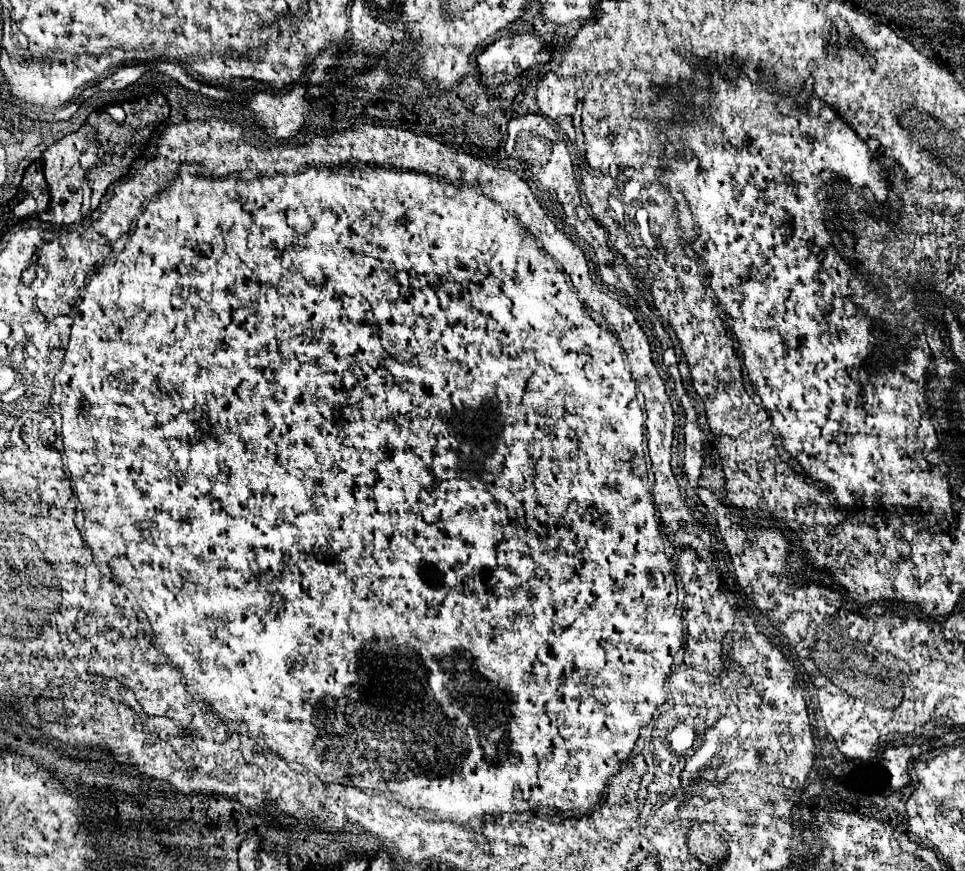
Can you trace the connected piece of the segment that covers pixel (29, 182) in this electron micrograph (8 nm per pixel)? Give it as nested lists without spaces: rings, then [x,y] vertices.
[[[35,160],[23,174],[23,184],[21,184],[21,194],[17,196],[17,200],[21,200],[25,194],[27,196],[33,196],[35,202],[37,202],[37,212],[47,212],[49,208],[49,186],[47,182],[43,180],[43,172],[41,172],[41,166],[43,162],[41,160]]]

